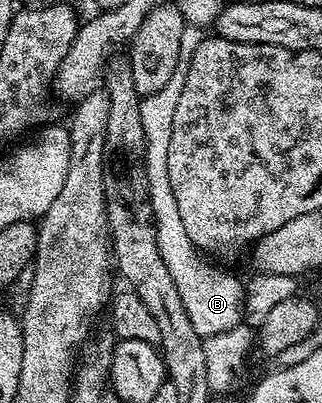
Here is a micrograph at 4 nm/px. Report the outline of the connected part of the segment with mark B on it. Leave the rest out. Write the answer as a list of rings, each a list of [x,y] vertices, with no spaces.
[[[181,60],[177,68],[173,68],[172,78],[158,92],[142,95],[140,104],[142,127],[145,132],[144,162],[147,165],[151,202],[155,213],[156,244],[160,248],[161,259],[169,268],[169,275],[176,281],[177,291],[189,320],[193,322],[194,328],[203,339],[217,336],[217,332],[229,332],[229,328],[242,322],[257,330],[263,326],[273,307],[284,300],[296,297],[298,279],[292,274],[256,273],[245,288],[243,300],[242,284],[231,274],[210,270],[203,263],[204,255],[185,232],[184,221],[181,220],[180,209],[177,208],[176,197],[170,186],[168,155],[169,136],[173,133],[173,116],[177,113],[181,88],[185,88],[186,75],[187,63]]]

